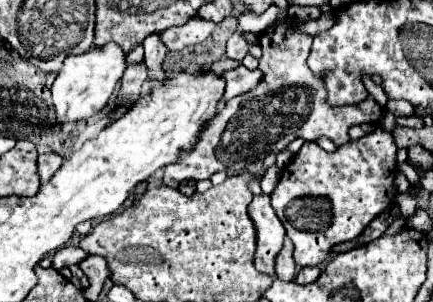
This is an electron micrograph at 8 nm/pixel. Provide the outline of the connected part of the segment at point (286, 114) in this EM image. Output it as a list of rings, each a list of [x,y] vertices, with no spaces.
[[[274,21],[264,35],[260,35],[262,57],[258,59],[258,69],[264,71],[264,81],[252,91],[224,101],[216,119],[212,119],[208,129],[204,129],[200,145],[196,145],[188,157],[182,157],[178,165],[164,167],[164,185],[178,189],[180,181],[184,179],[210,179],[216,171],[226,171],[238,161],[256,161],[264,159],[268,153],[280,153],[298,137],[304,141],[314,141],[326,135],[340,147],[350,141],[348,129],[352,125],[380,123],[384,111],[372,95],[356,105],[330,107],[326,103],[324,81],[320,81],[320,77],[316,77],[306,63],[312,39],[312,35],[300,31],[298,21]]]

